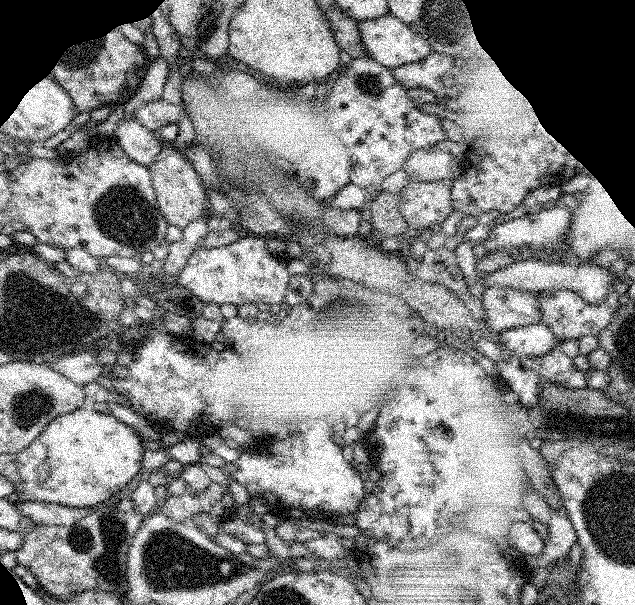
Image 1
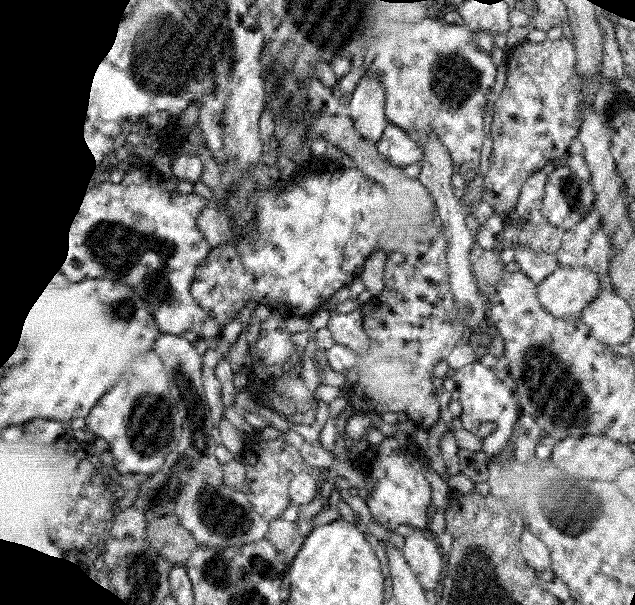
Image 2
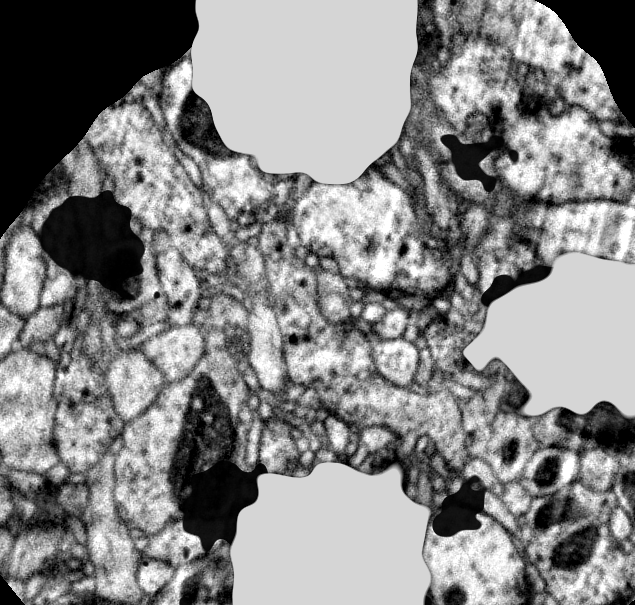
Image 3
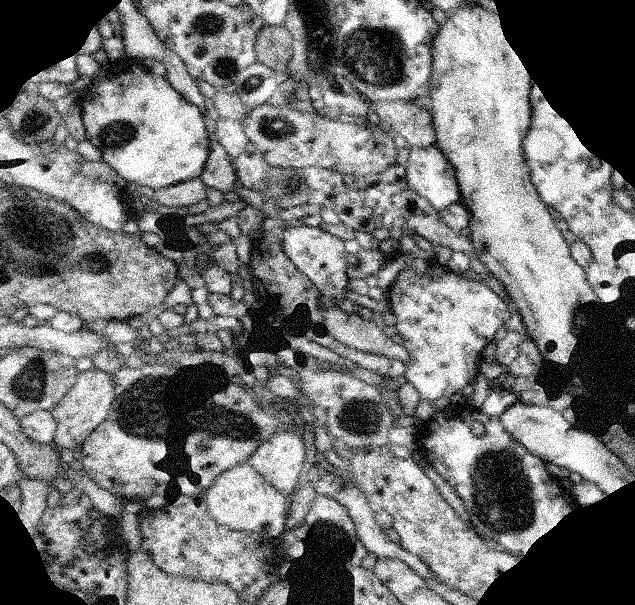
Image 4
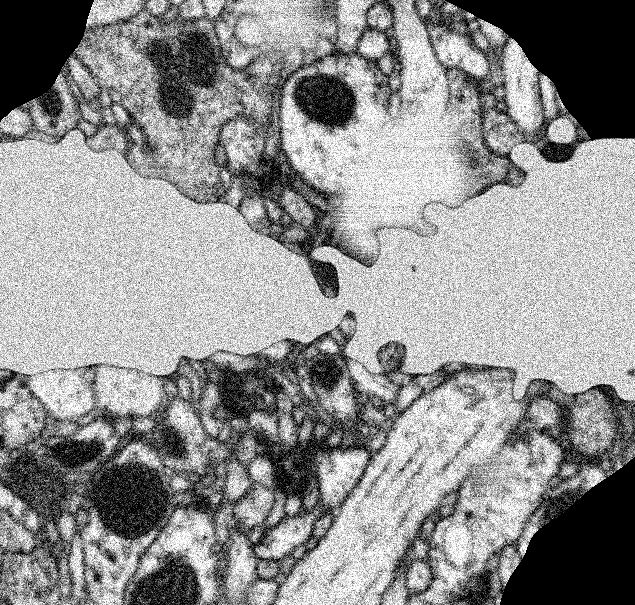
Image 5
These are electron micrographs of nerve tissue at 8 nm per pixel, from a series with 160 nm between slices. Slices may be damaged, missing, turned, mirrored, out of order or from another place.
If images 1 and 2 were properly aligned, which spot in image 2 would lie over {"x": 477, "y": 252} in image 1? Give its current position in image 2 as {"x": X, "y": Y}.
{"x": 466, "y": 165}

